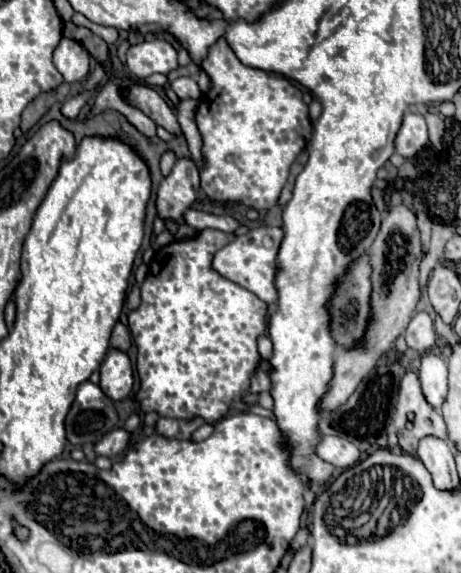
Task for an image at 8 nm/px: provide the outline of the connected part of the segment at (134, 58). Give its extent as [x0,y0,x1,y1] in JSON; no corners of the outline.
[126,40,178,78]

